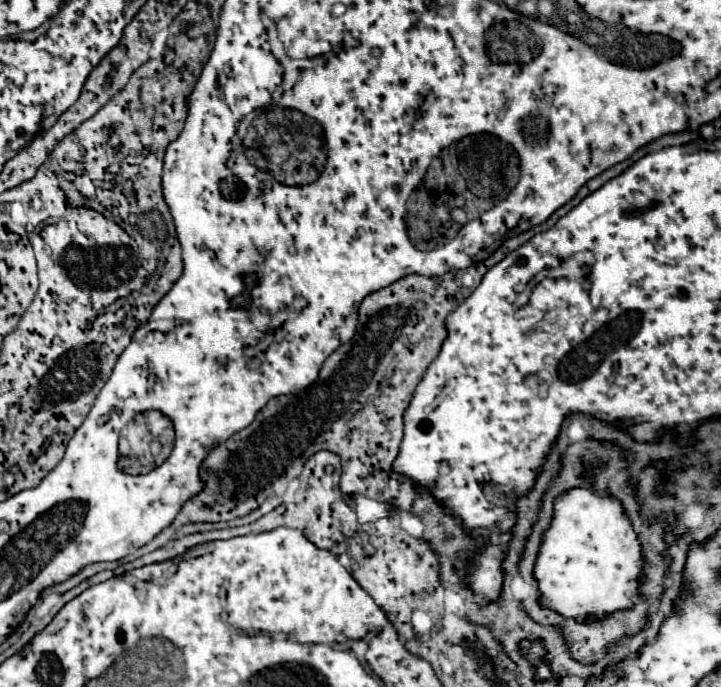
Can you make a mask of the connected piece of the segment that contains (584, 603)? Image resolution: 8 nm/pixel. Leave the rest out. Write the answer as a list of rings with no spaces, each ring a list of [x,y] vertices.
[[[569,490],[555,500],[555,516],[551,528],[545,532],[539,556],[535,562],[535,578],[541,590],[541,602],[565,618],[577,618],[579,622],[589,616],[605,616],[615,610],[629,608],[637,596],[637,576],[641,572],[641,540],[633,532],[621,504],[609,496],[597,496],[593,490]]]

